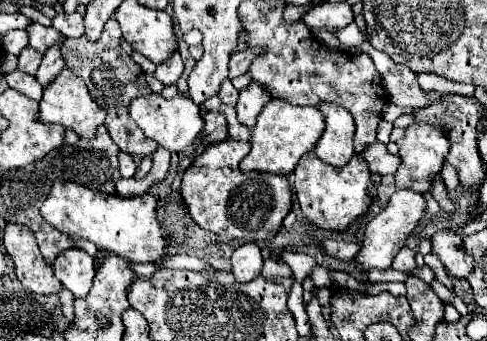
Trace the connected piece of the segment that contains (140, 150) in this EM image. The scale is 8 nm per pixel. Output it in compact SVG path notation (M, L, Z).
M106 23L104 25L104 33L102 37L92 43L86 37L82 39L66 39L64 45L60 47L66 69L70 69L72 73L76 73L78 77L84 79L92 99L102 105L102 109L106 111L106 121L104 125L108 127L108 133L112 137L112 141L120 147L120 151L126 151L134 157L152 157L152 153L158 149L158 145L148 139L140 127L136 127L136 123L132 121L132 117L128 115L128 107L136 97L144 97L150 95L152 89L148 87L148 83L142 79L144 73L140 69L138 63L128 63L124 61L124 57L128 57L122 49L120 49L120 27L118 23Z

